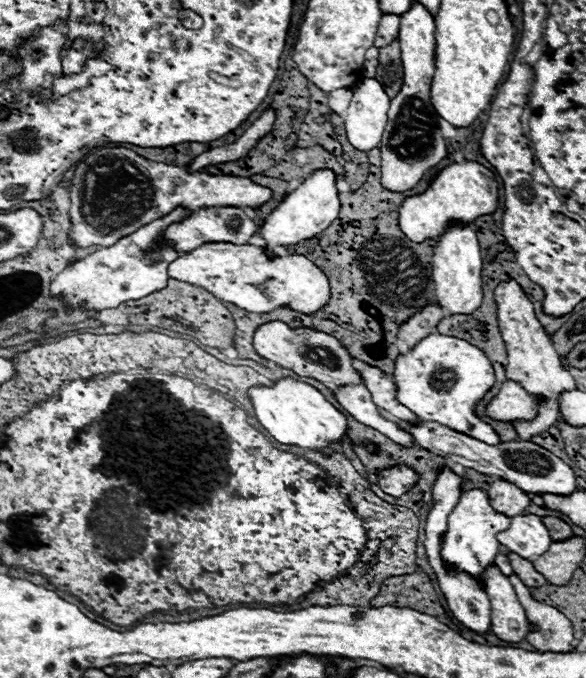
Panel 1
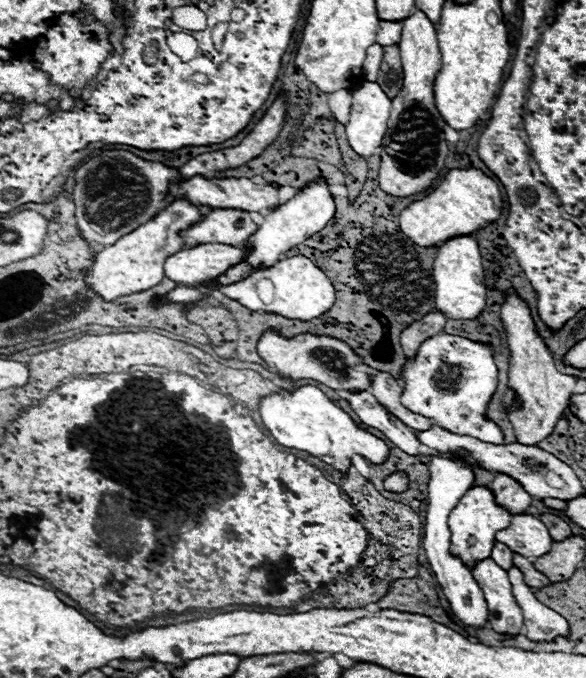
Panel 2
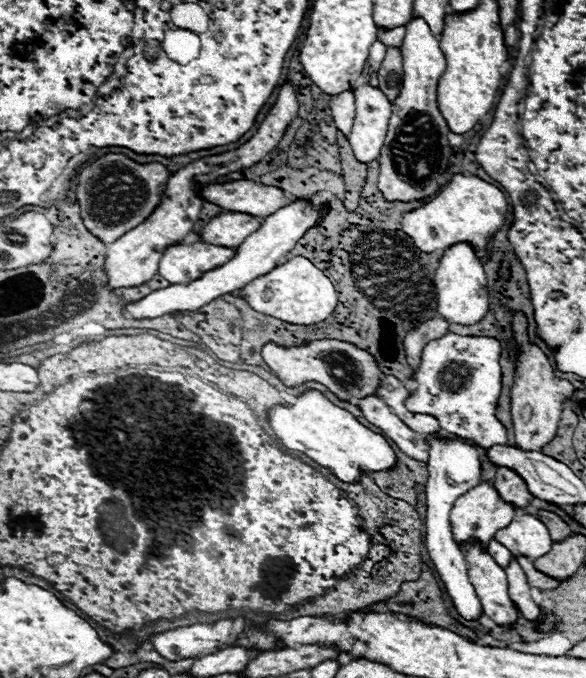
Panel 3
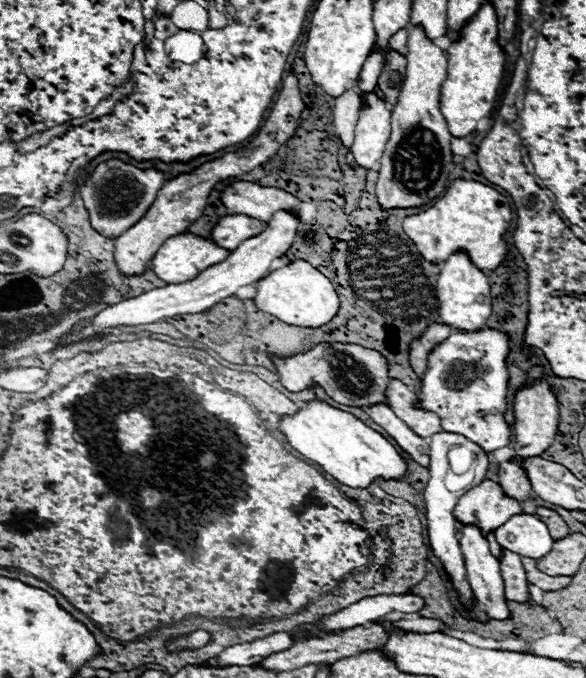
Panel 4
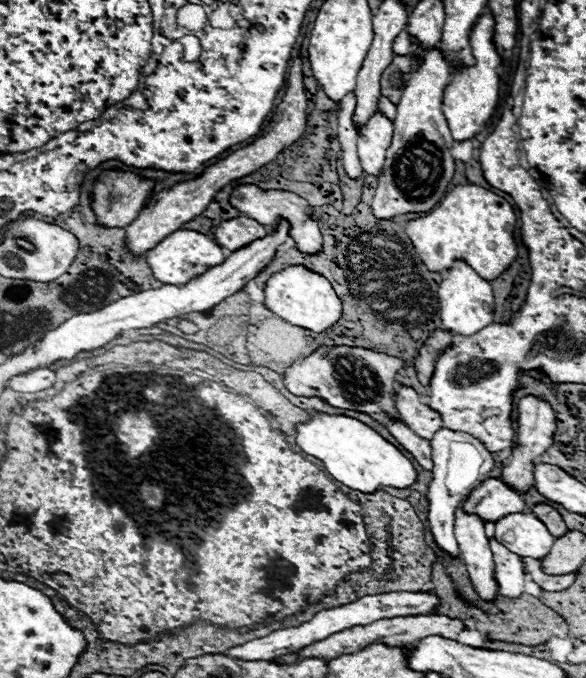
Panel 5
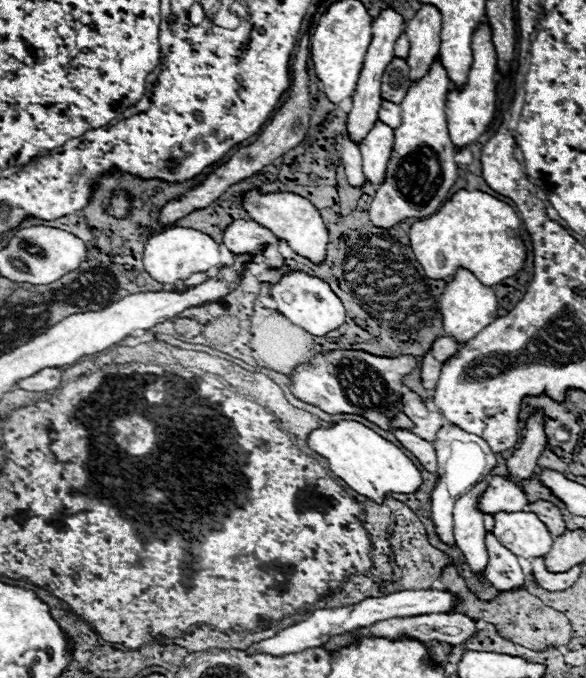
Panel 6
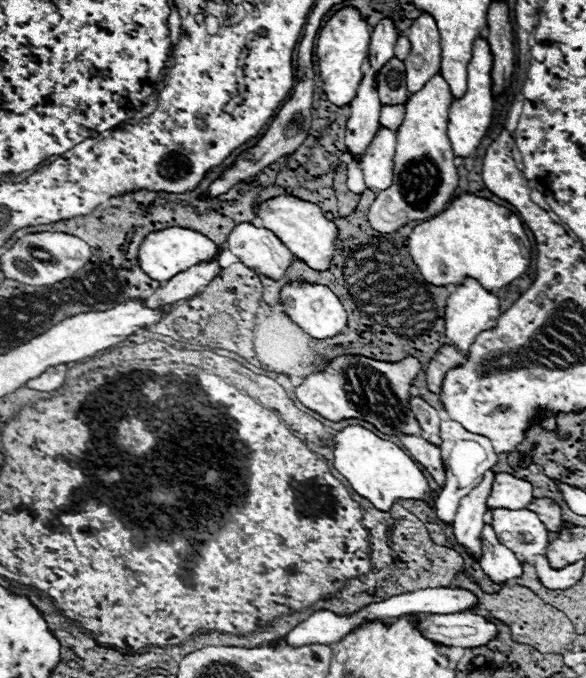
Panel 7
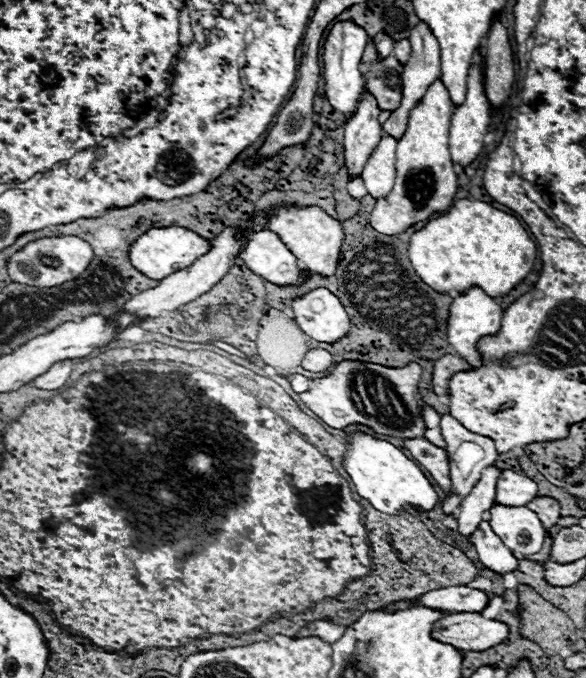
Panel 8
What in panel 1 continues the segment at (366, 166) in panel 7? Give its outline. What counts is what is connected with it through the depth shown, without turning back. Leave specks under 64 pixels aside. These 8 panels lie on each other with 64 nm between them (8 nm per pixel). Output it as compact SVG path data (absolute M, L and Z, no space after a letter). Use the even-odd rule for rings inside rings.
M362 78L352 88L352 102L344 116L348 142L368 152L380 144L388 120L390 98L376 78Z

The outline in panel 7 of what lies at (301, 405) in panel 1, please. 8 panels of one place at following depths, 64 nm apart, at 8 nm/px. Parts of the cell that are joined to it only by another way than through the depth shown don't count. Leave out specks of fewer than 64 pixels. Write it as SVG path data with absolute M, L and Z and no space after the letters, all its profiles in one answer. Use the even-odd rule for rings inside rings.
M348 424L336 436L330 436L324 446L334 446L334 468L348 478L350 486L356 494L370 500L378 510L390 510L390 506L398 498L416 498L416 500L432 500L432 492L428 490L428 482L418 468L418 464L404 454L394 442L378 438L374 432Z

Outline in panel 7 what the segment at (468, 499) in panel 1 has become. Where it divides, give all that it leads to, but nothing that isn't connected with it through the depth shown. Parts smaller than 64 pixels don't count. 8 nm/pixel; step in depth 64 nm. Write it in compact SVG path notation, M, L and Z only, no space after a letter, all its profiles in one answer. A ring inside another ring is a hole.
M496 474L492 494L486 500L488 510L496 508L508 508L508 510L520 510L526 508L528 502L532 502L532 484L524 482L520 478L514 478L512 474Z

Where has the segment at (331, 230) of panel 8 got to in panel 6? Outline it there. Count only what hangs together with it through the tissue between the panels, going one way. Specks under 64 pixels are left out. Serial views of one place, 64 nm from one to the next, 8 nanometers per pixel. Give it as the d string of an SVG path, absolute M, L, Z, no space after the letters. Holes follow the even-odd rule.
M248 190L248 192L244 192L242 206L252 220L256 220L258 224L272 230L280 240L286 240L296 254L300 254L316 264L320 264L324 260L326 246L328 246L328 230L320 218L318 208L314 208L310 204L310 200L306 200L298 194L292 194L292 192L262 194L258 190Z

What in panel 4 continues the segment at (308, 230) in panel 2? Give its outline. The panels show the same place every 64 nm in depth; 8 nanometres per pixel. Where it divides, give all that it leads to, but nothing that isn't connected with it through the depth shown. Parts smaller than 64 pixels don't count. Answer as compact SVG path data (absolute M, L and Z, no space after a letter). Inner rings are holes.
M280 210L272 216L272 220L266 224L266 230L262 234L256 234L256 236L248 238L246 242L242 242L236 250L232 250L232 254L224 262L210 266L208 270L204 270L204 274L196 276L192 282L184 282L182 286L168 284L164 288L144 292L138 298L122 300L120 304L106 308L92 322L86 322L86 324L94 324L100 328L114 328L118 324L138 326L138 324L152 324L152 322L158 322L162 318L170 318L170 316L178 316L178 314L204 312L210 306L218 304L220 300L234 296L240 286L248 286L248 284L264 278L270 272L270 262L274 258L280 258L284 252L288 252L294 238L298 236L300 224L302 224L302 218L294 216L292 212Z

